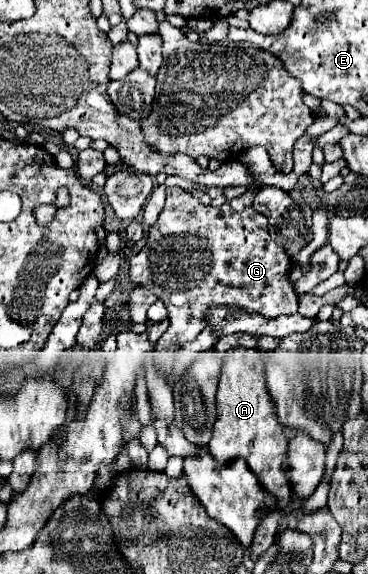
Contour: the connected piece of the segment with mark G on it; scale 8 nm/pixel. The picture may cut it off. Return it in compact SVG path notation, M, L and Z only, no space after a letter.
M167 187L165 207L159 213L159 219L155 221L155 225L151 227L145 247L129 261L131 281L135 285L141 285L153 291L165 303L169 311L171 325L165 337L157 341L157 351L161 353L157 357L159 361L157 369L161 375L169 375L169 367L173 367L173 357L169 353L175 351L181 343L195 339L207 327L207 311L211 309L211 305L245 307L247 311L259 313L267 319L297 311L299 297L293 291L293 285L289 281L291 259L269 237L265 215L257 215L257 211L253 211L251 203L255 193L257 189L251 189L237 199L229 199L221 207L211 207L211 205L203 205L193 195L185 193L181 187Z

